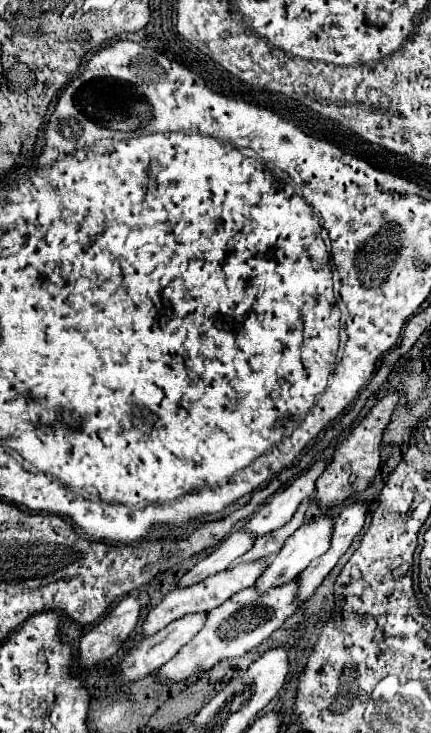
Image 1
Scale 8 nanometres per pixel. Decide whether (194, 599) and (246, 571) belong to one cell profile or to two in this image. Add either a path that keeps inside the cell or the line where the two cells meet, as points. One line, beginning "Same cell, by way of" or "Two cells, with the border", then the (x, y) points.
Same cell, by way of (202, 593)

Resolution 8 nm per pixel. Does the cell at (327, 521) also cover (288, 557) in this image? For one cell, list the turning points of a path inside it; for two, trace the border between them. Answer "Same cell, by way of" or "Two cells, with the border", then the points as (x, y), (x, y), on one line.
Same cell, by way of (311, 545)

